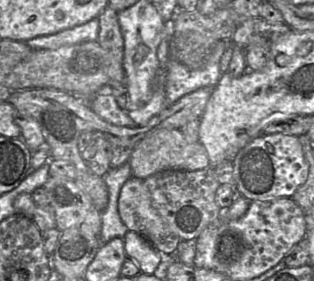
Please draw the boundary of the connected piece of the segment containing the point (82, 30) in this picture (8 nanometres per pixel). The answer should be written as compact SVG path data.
M98 17L58 33L33 38L25 43L33 50L58 49L65 45L80 44L83 42L97 41L99 33Z

